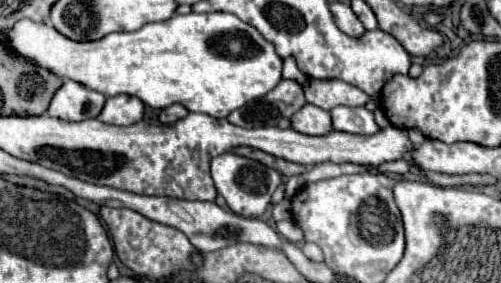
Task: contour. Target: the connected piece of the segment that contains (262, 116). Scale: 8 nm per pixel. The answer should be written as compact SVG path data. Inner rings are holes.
M281 80L269 94L259 100L233 110L227 120L235 126L257 128L257 126L277 126L281 118L289 118L305 106L303 88L297 82Z

